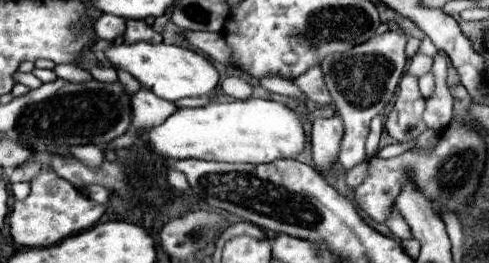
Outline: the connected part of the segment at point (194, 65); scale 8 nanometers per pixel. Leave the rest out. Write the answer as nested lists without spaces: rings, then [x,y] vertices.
[[[135,42],[135,44],[113,44],[107,50],[107,58],[113,62],[115,68],[123,68],[133,74],[143,88],[149,88],[159,98],[165,100],[181,100],[191,96],[205,96],[211,94],[219,82],[219,72],[215,66],[203,56],[183,46],[169,46],[169,44],[149,44],[149,42]]]

